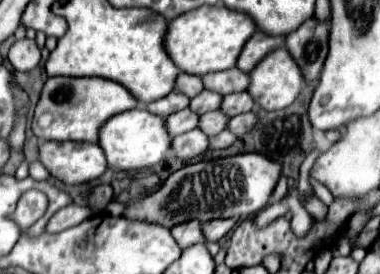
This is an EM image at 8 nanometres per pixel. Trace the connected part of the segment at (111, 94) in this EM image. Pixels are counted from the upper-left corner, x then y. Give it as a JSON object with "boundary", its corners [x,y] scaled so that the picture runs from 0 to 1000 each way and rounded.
{"boundary":[[[134,277],[108,336],[87,423],[87,489],[103,511],[208,511],[261,518],[261,467],[318,409],[350,401],[366,365],[318,307],[282,285],[176,285]]]}

